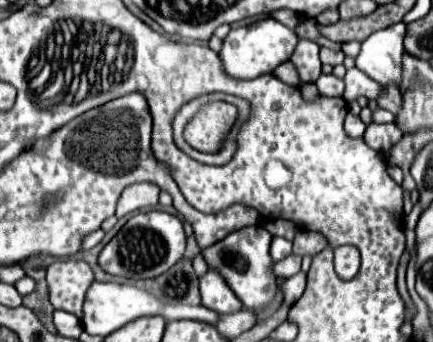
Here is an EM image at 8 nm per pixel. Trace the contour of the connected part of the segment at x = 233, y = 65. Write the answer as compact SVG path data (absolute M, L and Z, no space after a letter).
M266 18L266 20L254 22L250 26L230 30L230 34L224 38L224 46L220 50L220 58L224 62L224 70L230 76L242 78L242 80L250 80L250 78L256 78L260 74L272 72L282 62L290 60L298 40L300 38L292 28L284 26L282 22L278 22L274 18Z

